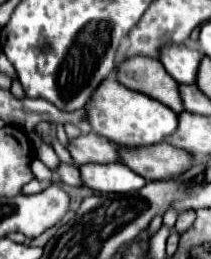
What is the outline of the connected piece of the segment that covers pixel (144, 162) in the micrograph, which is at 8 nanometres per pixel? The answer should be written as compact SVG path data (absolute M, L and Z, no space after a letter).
M152 144L152 148L120 148L124 152L122 164L146 180L160 180L188 170L192 156L170 144Z

